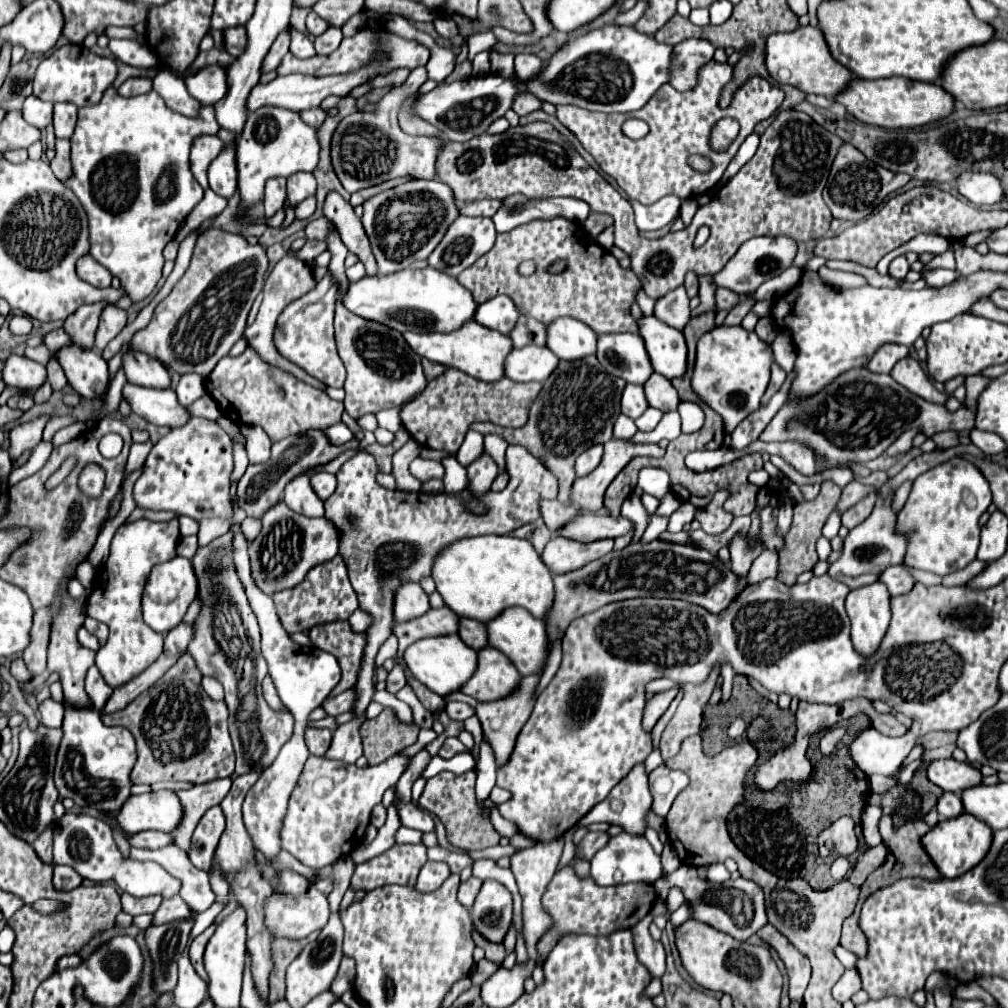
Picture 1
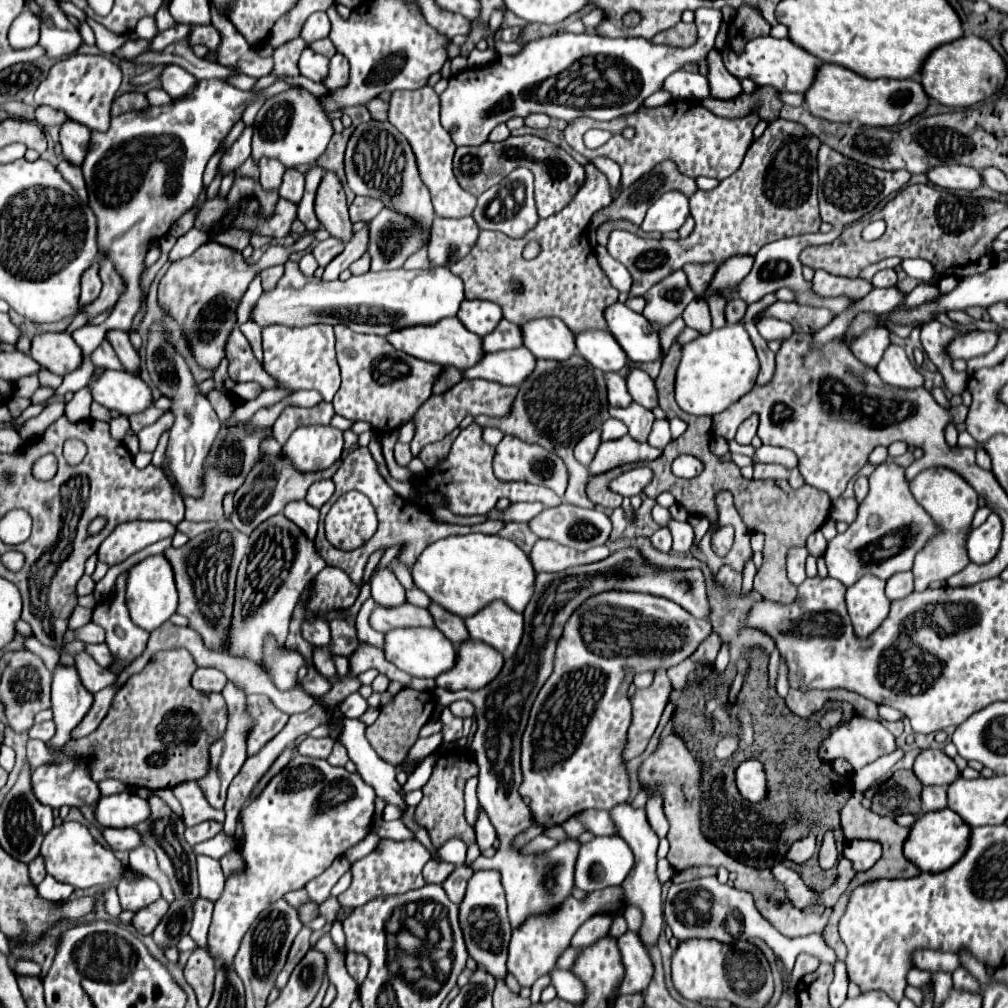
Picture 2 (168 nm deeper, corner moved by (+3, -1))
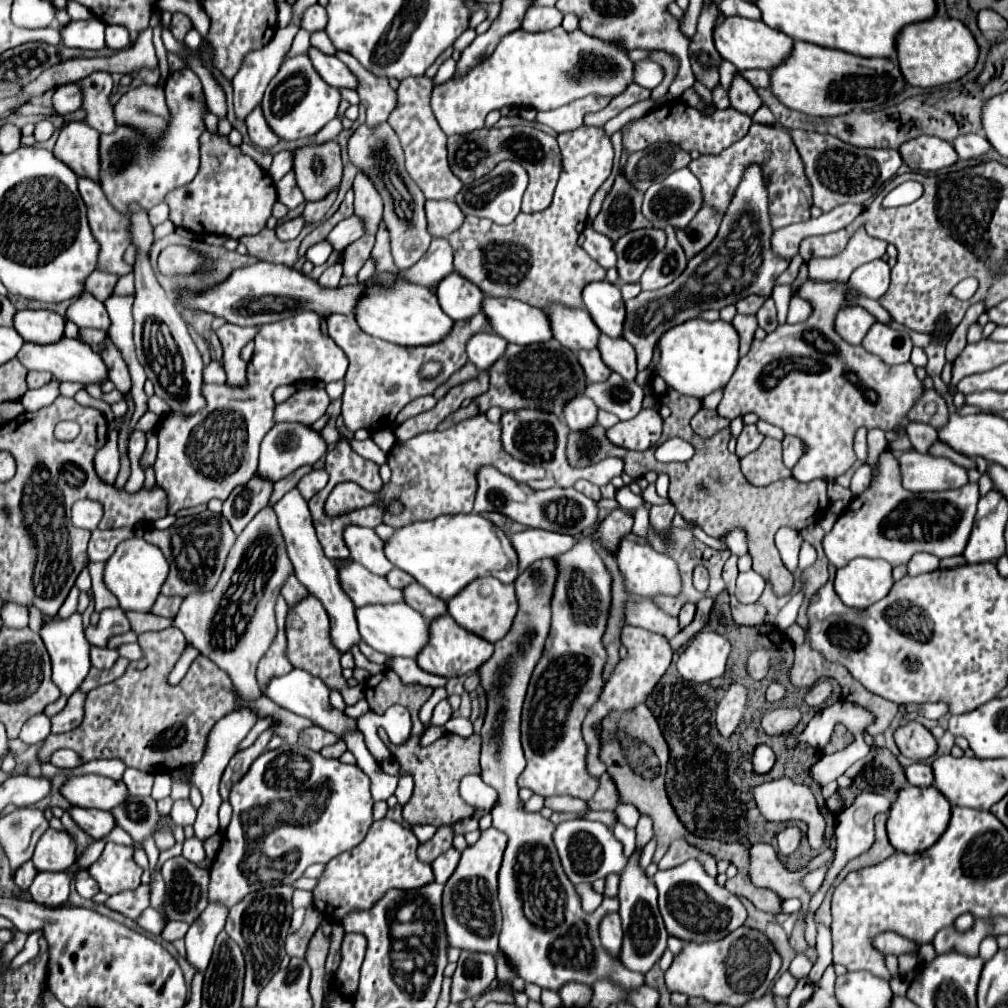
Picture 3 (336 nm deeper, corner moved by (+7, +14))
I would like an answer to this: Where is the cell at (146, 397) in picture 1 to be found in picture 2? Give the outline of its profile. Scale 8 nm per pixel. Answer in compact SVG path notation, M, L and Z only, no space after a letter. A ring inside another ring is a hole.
M104 370L100 376L90 378L88 388L92 400L120 414L142 412L148 404L154 402L152 392L144 380L126 372Z

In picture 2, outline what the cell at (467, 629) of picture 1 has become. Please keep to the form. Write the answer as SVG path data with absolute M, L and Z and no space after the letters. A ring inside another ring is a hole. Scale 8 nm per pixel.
M434 602L428 606L428 612L434 616L434 626L436 626L454 646L458 646L460 642L468 640L468 630L466 630L464 620L462 620L460 616L446 612L444 608L440 608L440 606L434 604Z

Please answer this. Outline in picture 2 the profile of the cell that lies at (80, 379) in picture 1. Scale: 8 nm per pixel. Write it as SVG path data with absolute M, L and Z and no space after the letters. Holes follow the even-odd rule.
M44 332L32 338L30 356L46 370L66 376L82 364L82 350L66 332Z

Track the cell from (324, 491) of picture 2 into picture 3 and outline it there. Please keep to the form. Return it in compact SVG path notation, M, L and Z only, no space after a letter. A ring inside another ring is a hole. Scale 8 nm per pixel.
M314 469L314 471L310 471L308 475L304 475L304 477L300 479L298 491L302 493L304 499L310 499L310 497L314 497L320 489L324 489L326 483L328 483L328 473L326 473L326 469Z

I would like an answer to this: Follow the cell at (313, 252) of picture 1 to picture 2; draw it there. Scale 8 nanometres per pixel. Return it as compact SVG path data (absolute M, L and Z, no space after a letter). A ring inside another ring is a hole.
M328 238L328 240L320 242L320 244L316 244L312 254L314 254L314 258L318 260L320 266L326 266L326 264L330 264L330 260L334 260L334 256L338 256L338 252L342 252L342 248L344 248L342 240Z

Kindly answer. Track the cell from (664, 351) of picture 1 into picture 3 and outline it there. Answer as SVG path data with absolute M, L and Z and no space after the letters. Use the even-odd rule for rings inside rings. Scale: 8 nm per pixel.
M594 281L586 285L582 299L590 317L604 335L614 339L622 337L626 307L618 285L612 285L608 281Z

